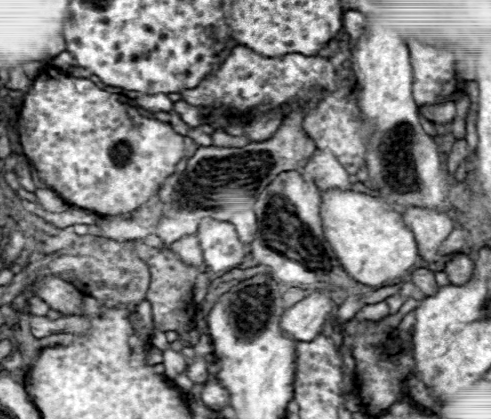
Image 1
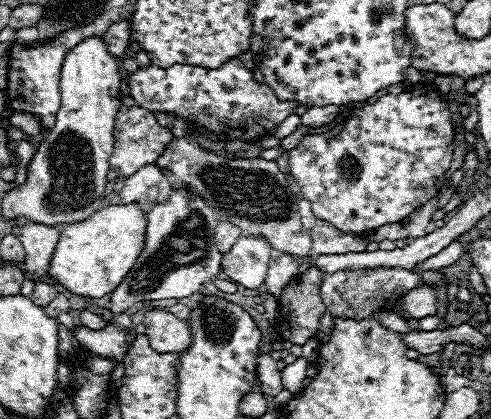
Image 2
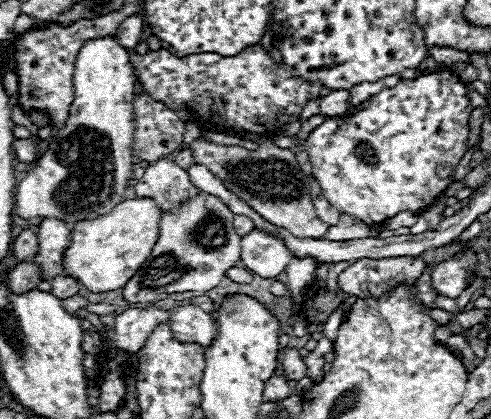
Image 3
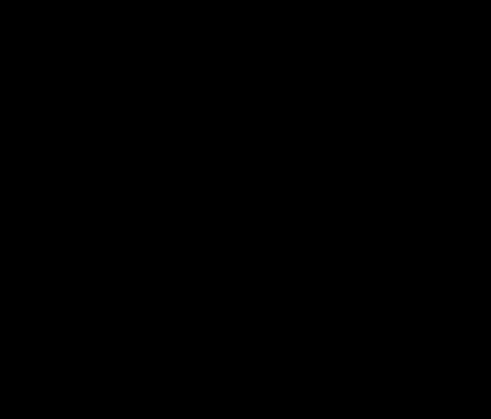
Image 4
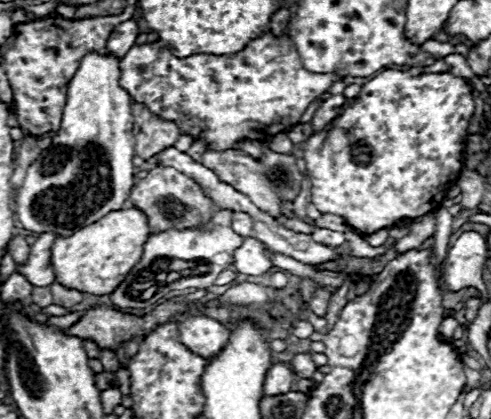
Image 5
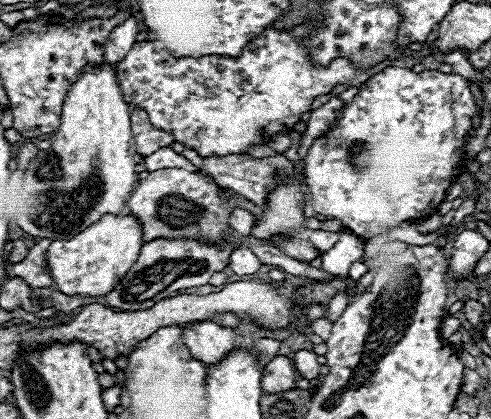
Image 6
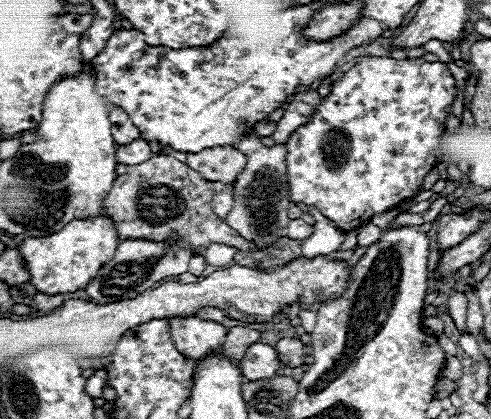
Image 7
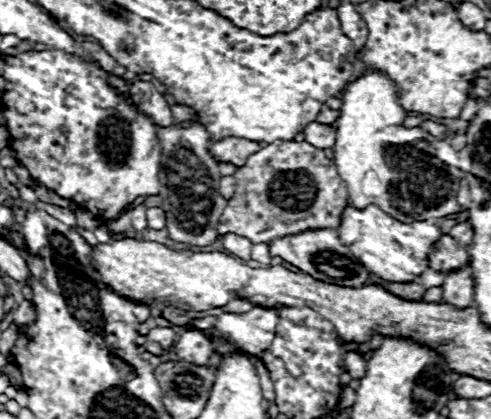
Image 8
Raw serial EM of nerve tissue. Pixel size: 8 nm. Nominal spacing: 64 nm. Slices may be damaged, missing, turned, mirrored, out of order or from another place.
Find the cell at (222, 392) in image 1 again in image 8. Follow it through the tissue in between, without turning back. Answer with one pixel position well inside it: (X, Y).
(192, 346)

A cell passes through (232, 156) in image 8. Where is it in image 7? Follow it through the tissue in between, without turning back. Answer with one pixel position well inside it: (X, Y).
(221, 165)

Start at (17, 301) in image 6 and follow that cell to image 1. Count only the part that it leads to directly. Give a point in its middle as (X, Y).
(458, 270)

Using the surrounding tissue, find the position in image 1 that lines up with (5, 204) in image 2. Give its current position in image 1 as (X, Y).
(466, 196)

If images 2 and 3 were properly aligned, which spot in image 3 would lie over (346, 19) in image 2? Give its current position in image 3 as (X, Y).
(361, 4)

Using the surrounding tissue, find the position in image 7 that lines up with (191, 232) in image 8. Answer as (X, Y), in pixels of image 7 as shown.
(260, 246)

